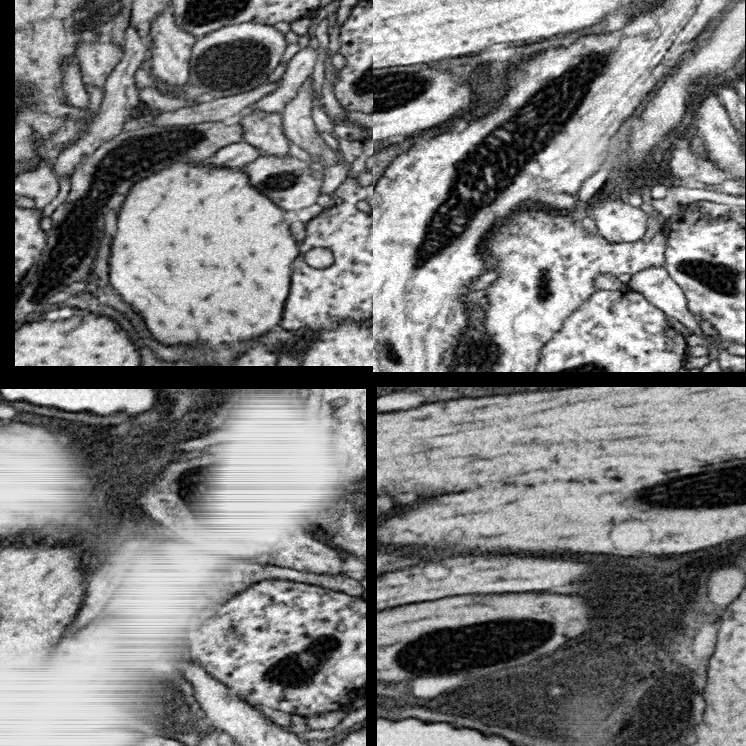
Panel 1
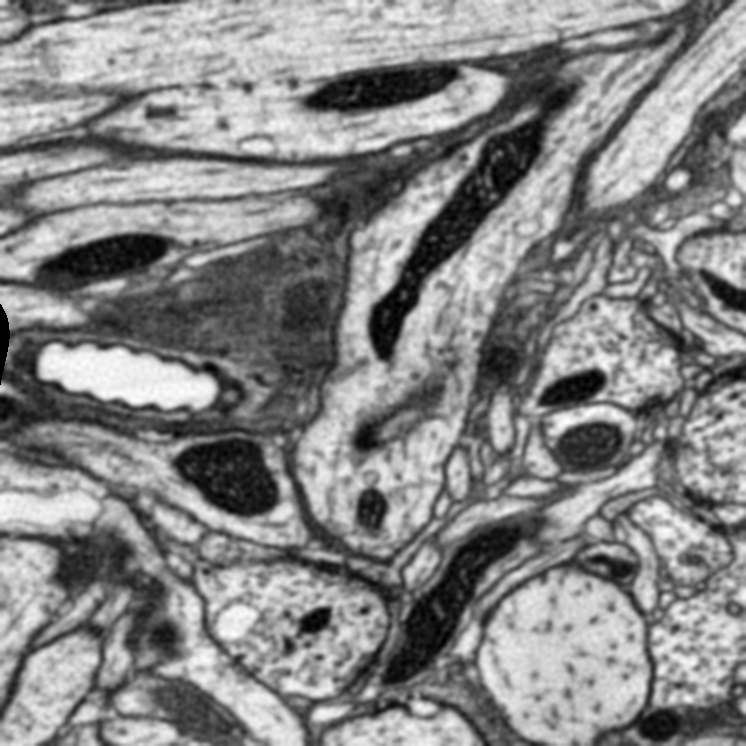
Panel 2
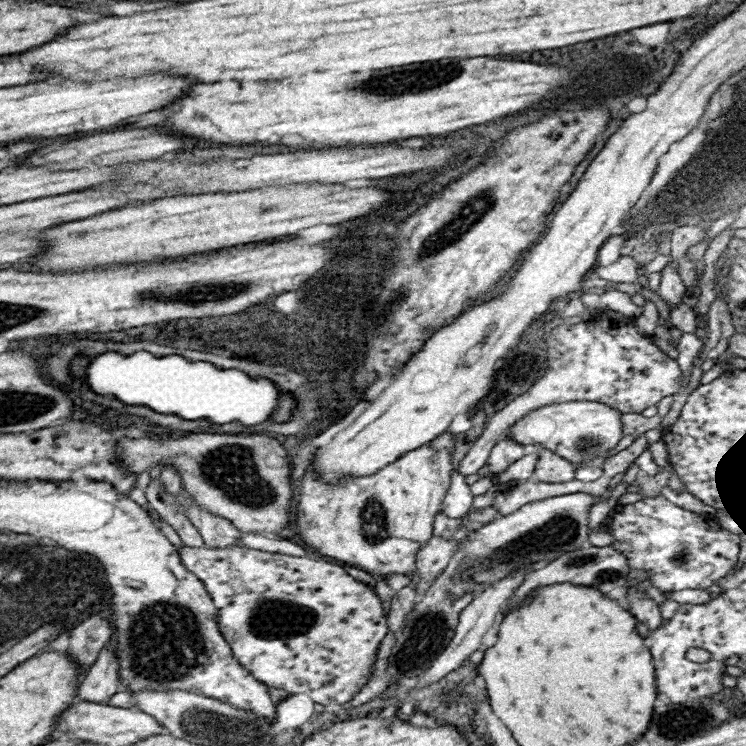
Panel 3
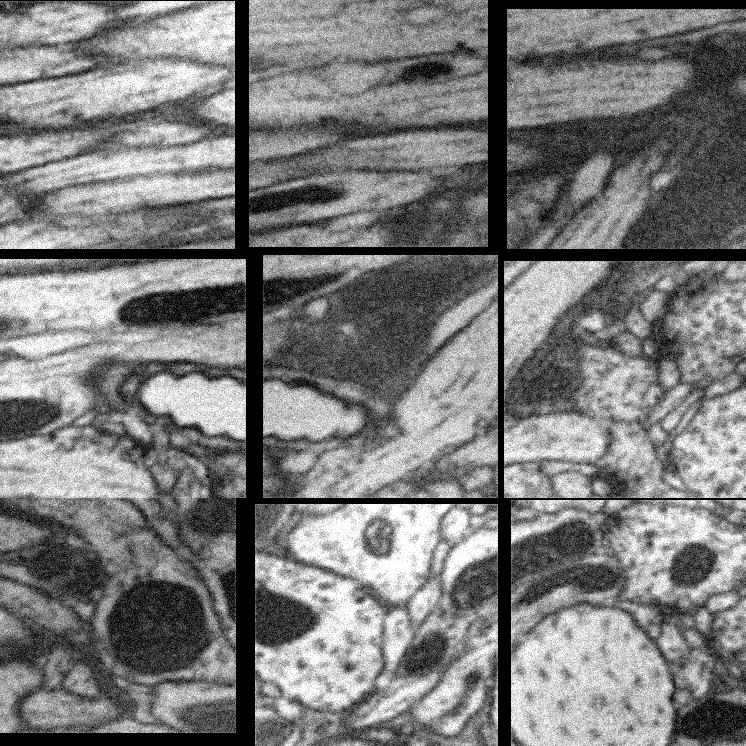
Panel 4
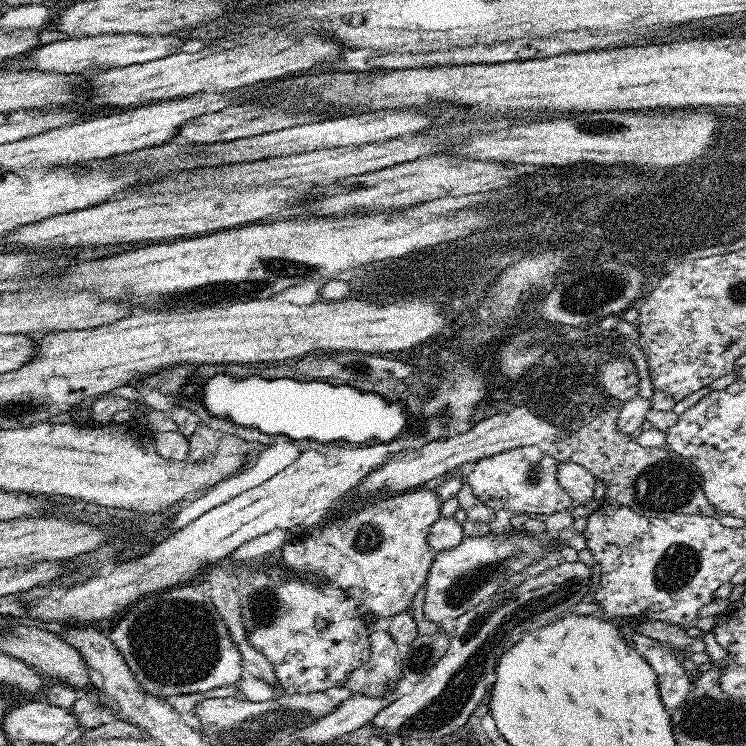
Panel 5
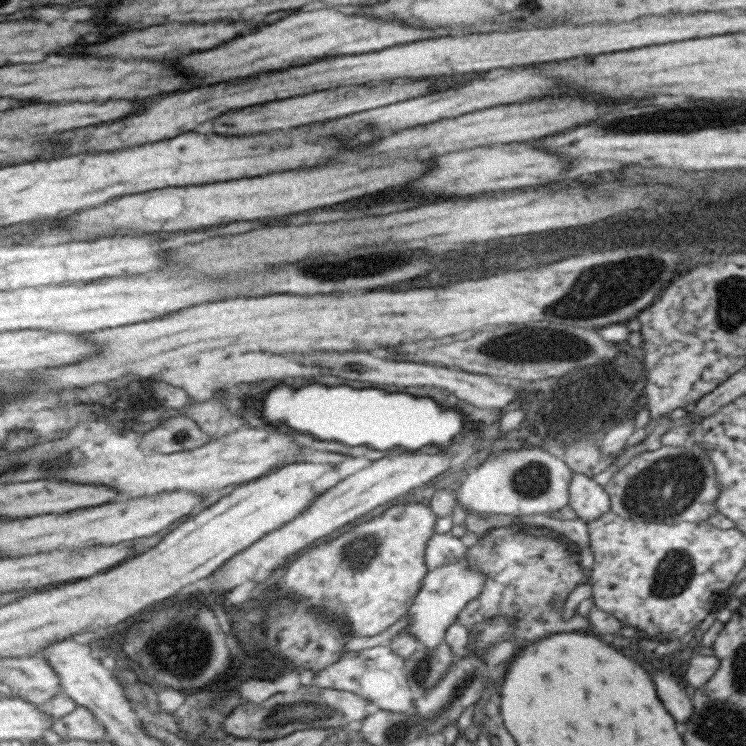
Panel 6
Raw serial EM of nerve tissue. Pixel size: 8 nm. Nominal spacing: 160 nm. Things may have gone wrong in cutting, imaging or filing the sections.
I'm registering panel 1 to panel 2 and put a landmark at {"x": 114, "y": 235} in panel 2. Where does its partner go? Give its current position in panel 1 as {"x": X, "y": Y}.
{"x": 490, "y": 622}

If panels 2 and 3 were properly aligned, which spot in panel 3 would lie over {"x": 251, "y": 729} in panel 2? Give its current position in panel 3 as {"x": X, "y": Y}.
{"x": 251, "y": 729}

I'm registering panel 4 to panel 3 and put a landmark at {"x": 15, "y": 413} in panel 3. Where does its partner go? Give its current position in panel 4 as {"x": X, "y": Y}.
{"x": 12, "y": 422}

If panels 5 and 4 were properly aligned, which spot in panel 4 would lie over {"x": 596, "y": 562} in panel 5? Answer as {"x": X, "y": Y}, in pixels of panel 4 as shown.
{"x": 609, "y": 564}

